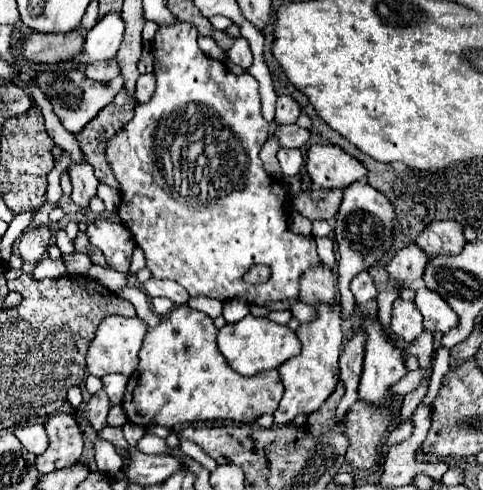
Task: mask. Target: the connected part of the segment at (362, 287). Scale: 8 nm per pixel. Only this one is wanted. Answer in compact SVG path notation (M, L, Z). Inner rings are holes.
M367 270L359 272L351 280L351 292L353 292L353 296L355 296L359 306L365 306L365 304L369 304L369 302L373 302L377 298L377 288L375 288L373 278L369 276Z

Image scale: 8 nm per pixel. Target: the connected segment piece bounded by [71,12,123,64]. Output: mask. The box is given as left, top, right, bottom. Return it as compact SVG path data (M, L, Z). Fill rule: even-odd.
M119 12L107 14L95 28L85 34L85 44L81 52L71 58L73 64L93 64L115 58L123 38L123 18Z

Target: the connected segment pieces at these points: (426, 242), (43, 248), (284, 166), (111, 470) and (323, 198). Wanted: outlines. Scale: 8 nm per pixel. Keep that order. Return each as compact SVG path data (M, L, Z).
M435 220L417 236L417 244L429 254L457 254L457 250L465 244L463 226L455 220Z
M45 226L39 228L31 228L27 232L23 232L23 236L19 238L19 256L25 262L35 264L37 260L41 260L47 254L47 246L49 246L49 238L51 238L51 230Z
M279 148L277 152L283 176L297 176L303 164L303 156L297 148Z
M97 438L95 442L95 462L97 462L97 468L105 474L117 474L123 466L123 456L115 450L113 444Z
M309 190L291 200L293 208L309 220L331 220L341 206L341 190Z

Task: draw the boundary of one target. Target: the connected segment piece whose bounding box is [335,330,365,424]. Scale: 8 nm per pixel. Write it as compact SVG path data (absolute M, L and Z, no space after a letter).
M359 330L345 346L341 358L339 358L339 380L345 384L345 394L339 400L339 406L335 410L335 424L343 424L347 410L359 400L357 396L357 386L359 386L359 378L361 378L361 370L363 370L363 350L365 346L365 338L363 332Z

